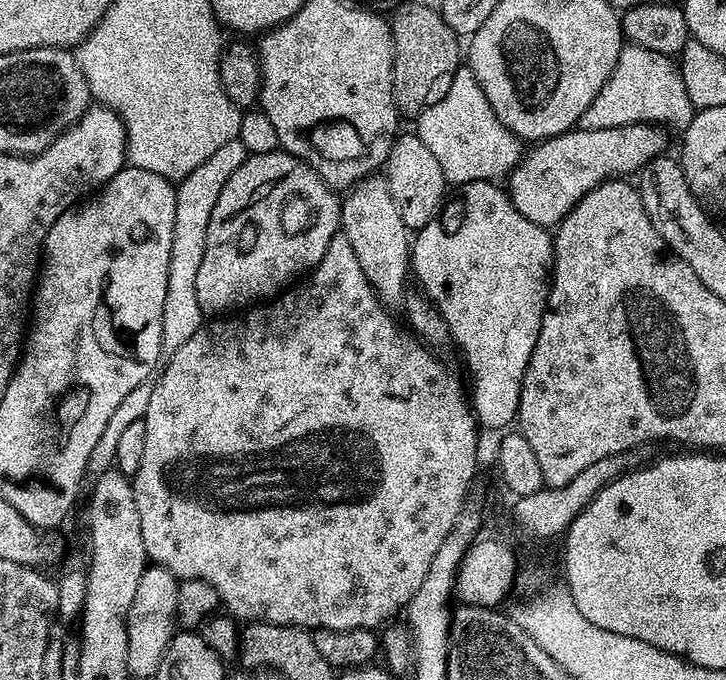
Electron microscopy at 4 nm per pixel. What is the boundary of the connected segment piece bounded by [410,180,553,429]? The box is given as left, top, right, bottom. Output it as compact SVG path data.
M475 180L463 185L464 192L464 217L460 225L453 232L447 232L440 225L439 219L434 219L424 228L415 233L410 244L410 272L417 280L419 291L423 292L434 307L442 314L446 322L448 332L452 335L455 347L464 355L468 368L472 371L472 388L470 384L470 407L476 417L476 423L481 429L504 428L508 423L515 421L520 415L520 395L522 394L522 378L526 374L526 366L530 362L530 354L534 354L534 342L538 342L538 330L542 326L542 314L548 301L548 289L550 287L550 269L552 267L552 241L549 229L530 222L530 218L522 218L518 210L513 206L512 199L508 197L507 191L499 183L490 180Z

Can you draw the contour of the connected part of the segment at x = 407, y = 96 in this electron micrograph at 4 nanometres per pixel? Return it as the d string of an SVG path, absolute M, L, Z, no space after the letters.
M400 4L396 13L390 16L392 25L392 93L397 109L408 116L415 117L429 103L433 95L432 87L439 76L451 77L452 73L462 64L462 40L446 26L446 22L440 17L439 11L428 4Z

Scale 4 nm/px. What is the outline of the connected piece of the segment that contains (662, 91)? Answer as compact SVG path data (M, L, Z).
M625 43L620 50L616 69L602 86L598 98L590 102L579 127L617 128L627 124L657 123L669 129L683 130L693 115L694 109L686 94L686 82L682 82L679 63L671 56L651 52L637 44Z

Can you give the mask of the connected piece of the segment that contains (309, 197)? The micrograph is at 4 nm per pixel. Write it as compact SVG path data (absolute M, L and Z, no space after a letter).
M283 150L257 156L249 155L248 159L242 162L242 166L238 166L238 170L234 170L234 174L230 174L230 182L226 182L226 186L222 186L222 194L218 194L218 202L214 202L214 214L210 214L210 226L206 230L206 254L202 254L202 266L198 266L198 282L196 283L198 306L204 312L205 317L220 318L225 314L247 309L257 302L267 301L285 291L293 281L315 268L317 262L322 258L322 254L326 254L326 246L330 246L330 242L341 231L341 203L341 197L328 187L327 182L305 160L291 156L289 152Z

